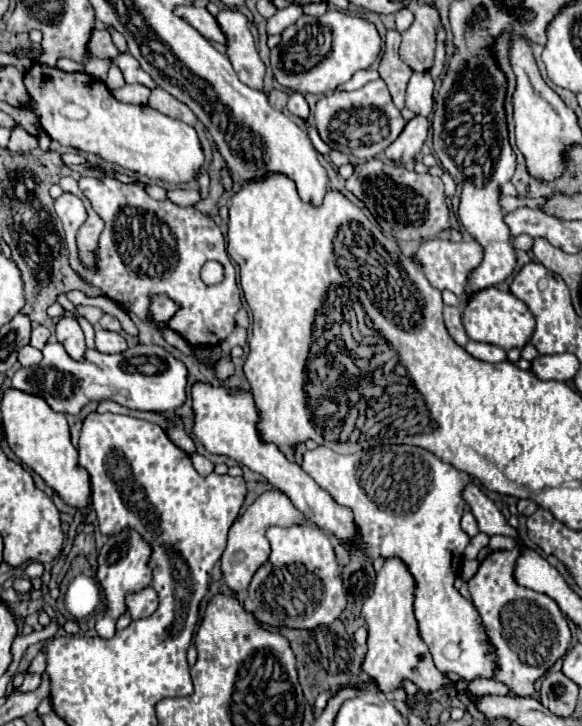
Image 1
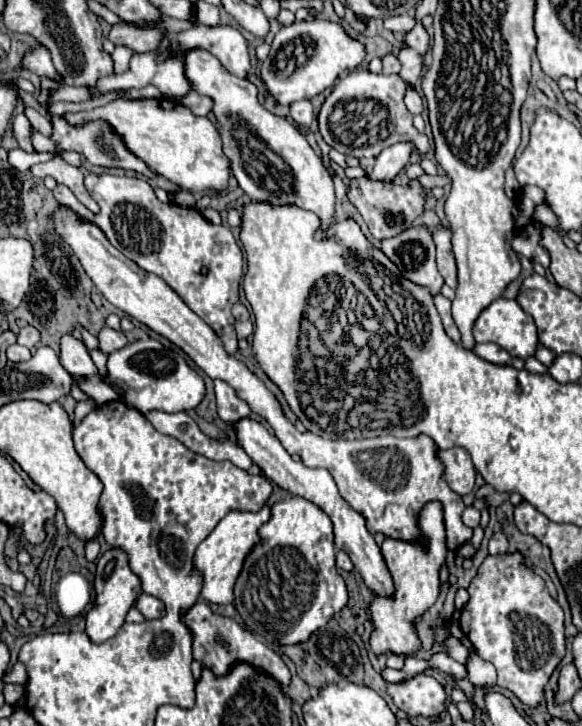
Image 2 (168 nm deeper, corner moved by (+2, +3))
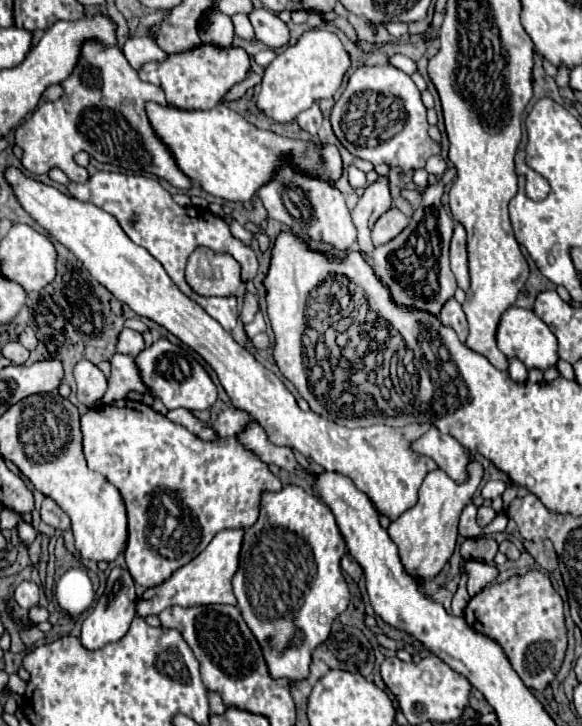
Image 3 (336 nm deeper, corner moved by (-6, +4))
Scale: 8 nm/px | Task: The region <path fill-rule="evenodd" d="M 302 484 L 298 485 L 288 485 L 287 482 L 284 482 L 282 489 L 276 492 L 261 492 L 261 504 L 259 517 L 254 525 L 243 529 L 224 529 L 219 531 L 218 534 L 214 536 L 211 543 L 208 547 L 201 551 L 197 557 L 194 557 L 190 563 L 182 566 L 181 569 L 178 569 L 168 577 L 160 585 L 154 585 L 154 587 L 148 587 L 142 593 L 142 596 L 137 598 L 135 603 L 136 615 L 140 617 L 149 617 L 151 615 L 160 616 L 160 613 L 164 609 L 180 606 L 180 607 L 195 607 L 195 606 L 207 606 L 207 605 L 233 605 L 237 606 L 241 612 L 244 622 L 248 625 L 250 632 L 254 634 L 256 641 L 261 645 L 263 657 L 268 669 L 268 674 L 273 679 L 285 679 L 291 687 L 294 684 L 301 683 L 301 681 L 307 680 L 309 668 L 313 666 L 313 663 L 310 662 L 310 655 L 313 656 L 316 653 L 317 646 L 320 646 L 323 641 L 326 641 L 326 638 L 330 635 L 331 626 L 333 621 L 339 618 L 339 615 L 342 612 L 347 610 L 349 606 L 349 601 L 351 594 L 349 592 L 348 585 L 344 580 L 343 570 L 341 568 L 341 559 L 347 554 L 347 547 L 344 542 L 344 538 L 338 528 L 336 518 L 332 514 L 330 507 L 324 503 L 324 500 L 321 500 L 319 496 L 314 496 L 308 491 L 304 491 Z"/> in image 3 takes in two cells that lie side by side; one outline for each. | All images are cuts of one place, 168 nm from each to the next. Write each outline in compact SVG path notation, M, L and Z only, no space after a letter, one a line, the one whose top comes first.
M284 482L282 489L279 489L279 491L261 492L259 517L257 521L254 522L254 525L244 530L244 538L239 553L238 570L236 570L235 575L232 576L231 581L233 593L237 600L237 607L244 618L244 622L248 625L250 632L254 634L258 644L261 645L268 674L270 674L270 677L273 677L273 679L285 679L291 687L293 687L294 684L307 680L309 668L313 666L313 663L310 662L310 655L313 653L314 656L317 646L320 646L323 641L326 641L326 638L330 635L333 621L339 618L342 612L347 610L351 598L341 568L341 559L347 554L347 547L340 532L340 528L338 528L336 518L334 518L334 514L332 514L330 507L324 503L324 500L321 500L318 495L314 496L312 493L308 493L308 491L304 490L305 489L303 489L300 483L298 485L288 485L287 482Z
M224 529L219 531L208 547L201 551L197 557L194 557L190 563L174 571L160 585L146 588L135 603L136 615L142 618L151 615L160 616L164 609L174 606L185 608L216 604L237 606L231 581L232 576L238 570L239 553L243 538L243 529Z

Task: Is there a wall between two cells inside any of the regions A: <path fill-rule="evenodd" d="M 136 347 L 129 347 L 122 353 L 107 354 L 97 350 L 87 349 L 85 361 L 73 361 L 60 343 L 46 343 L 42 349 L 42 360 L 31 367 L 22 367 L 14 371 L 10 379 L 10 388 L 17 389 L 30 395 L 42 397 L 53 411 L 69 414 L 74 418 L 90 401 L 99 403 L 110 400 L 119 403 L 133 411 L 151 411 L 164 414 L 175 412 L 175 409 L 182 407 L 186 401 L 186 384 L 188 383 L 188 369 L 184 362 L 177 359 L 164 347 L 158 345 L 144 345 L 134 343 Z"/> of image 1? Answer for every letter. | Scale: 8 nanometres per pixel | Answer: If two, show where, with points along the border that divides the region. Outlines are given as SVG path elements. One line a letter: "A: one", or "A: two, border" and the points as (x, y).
A: one

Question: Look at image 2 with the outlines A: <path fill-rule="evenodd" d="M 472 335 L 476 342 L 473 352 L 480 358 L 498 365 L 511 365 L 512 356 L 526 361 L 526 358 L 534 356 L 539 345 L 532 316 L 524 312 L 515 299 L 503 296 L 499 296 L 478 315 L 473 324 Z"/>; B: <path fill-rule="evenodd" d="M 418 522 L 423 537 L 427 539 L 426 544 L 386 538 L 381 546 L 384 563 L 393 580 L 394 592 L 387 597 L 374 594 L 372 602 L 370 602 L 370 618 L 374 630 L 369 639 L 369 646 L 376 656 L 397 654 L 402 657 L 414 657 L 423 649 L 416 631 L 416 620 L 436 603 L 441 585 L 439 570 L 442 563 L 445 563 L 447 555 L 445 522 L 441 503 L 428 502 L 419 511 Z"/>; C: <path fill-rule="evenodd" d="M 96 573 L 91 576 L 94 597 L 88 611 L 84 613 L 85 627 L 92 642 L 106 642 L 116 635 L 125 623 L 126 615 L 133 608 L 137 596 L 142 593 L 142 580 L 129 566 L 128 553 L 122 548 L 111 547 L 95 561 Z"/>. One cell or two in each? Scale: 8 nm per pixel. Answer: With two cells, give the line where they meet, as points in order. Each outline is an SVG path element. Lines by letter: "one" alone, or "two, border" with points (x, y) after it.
A: two, border (476, 343), (497, 343), (511, 356)
B: one
C: one

